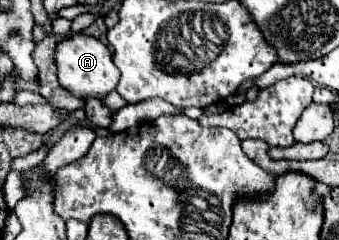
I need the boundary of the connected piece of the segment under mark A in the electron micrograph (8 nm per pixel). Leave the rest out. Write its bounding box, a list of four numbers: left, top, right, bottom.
[56,34,120,100]

